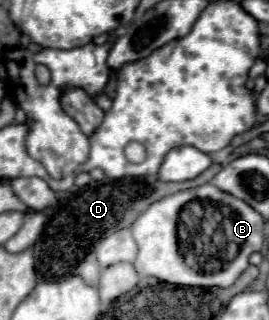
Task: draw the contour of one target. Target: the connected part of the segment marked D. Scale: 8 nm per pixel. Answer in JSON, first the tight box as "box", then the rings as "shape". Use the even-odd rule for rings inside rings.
{"box":[35,165,221,281],"shape":[[[211,165],[199,177],[181,181],[181,183],[163,183],[155,177],[139,177],[139,179],[121,179],[121,181],[107,181],[95,183],[81,189],[69,191],[69,197],[59,199],[59,203],[47,211],[49,219],[41,239],[35,243],[35,271],[39,281],[61,281],[71,275],[81,275],[77,271],[79,263],[87,257],[89,249],[95,241],[99,241],[109,229],[129,227],[137,215],[141,215],[151,203],[173,195],[183,189],[193,189],[203,183],[209,183],[213,175],[221,171],[221,165]],[[69,229],[69,237],[67,237]]]}

